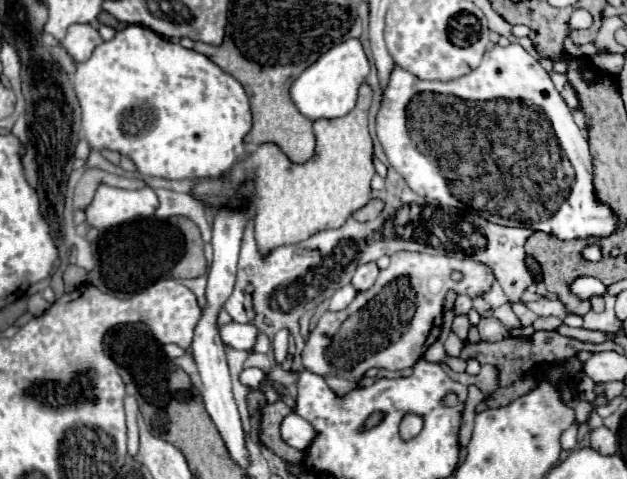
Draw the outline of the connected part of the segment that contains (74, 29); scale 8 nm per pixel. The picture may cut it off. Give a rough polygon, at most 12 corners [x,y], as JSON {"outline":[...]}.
{"outline":[[88,23],[68,27],[62,45],[76,61],[102,43]]}

